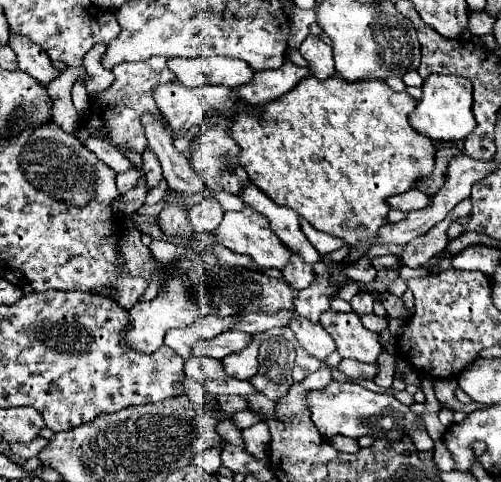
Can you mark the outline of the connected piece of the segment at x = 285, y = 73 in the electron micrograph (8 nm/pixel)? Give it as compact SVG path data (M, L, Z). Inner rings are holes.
M285 62L279 70L269 72L255 72L255 78L245 84L245 88L235 88L245 104L263 104L269 100L287 94L297 86L305 76L309 76L309 68L295 66L293 62Z

